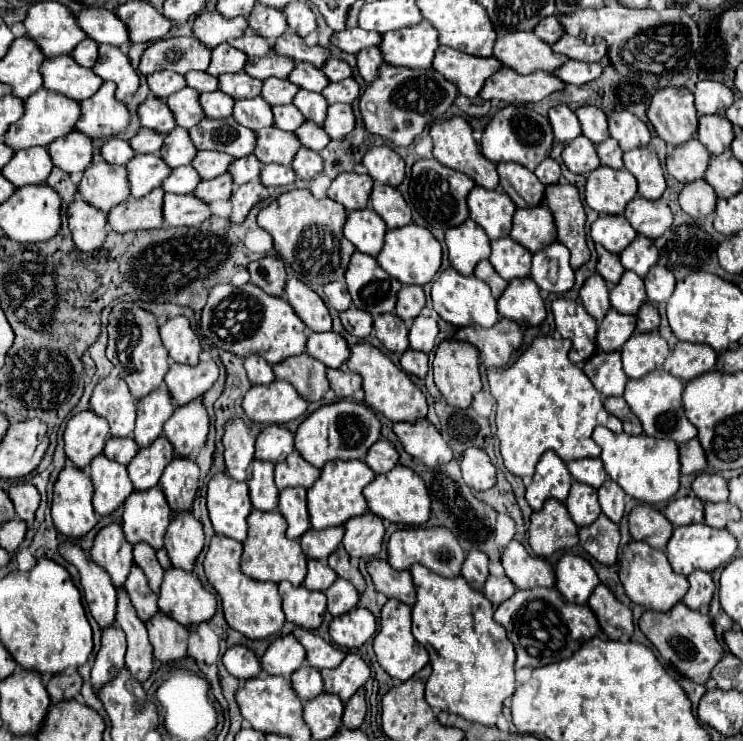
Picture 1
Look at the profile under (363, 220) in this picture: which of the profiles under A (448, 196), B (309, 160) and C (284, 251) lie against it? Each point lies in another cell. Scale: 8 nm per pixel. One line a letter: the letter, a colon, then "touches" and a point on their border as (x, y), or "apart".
A: apart
B: apart
C: touches (345, 236)

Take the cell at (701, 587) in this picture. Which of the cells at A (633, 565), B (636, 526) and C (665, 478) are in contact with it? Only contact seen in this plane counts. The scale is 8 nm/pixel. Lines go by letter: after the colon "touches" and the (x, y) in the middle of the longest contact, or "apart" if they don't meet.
A: touches (687, 589)
B: apart
C: apart

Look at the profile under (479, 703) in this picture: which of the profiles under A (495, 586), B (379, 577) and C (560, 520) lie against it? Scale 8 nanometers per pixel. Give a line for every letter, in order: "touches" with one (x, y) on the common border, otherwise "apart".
A: touches (488, 599)
B: touches (416, 597)
C: apart

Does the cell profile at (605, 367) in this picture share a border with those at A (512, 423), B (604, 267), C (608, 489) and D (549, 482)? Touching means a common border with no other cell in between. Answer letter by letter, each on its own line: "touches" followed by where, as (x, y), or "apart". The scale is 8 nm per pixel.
A: touches (591, 382)
B: apart
C: apart
D: apart

